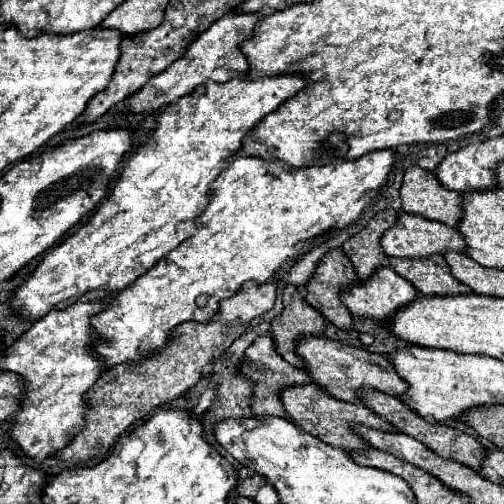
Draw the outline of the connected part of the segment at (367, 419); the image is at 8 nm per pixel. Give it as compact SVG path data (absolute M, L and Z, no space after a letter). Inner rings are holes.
M315 383L309 385L299 385L299 387L287 387L279 393L285 413L289 415L289 419L297 425L303 427L303 431L319 437L321 441L335 445L339 449L345 451L363 451L369 449L369 445L353 431L349 431L349 423L359 423L365 427L373 427L373 429L389 429L393 431L393 427L389 427L389 423L385 423L379 415L375 415L373 411L369 411L363 403L345 403L339 399L333 399L331 395L327 395L325 391L321 391L321 387L317 387Z

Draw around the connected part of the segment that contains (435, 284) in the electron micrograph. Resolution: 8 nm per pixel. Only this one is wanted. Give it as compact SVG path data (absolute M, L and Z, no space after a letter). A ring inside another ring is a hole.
M429 255L421 259L405 259L405 257L389 257L387 265L391 265L401 277L413 283L419 295L467 295L471 289L459 283L445 263L443 255Z

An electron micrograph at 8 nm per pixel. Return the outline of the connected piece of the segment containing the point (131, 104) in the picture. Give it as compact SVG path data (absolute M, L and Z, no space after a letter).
M229 13L225 17L221 17L217 23L213 23L205 33L201 33L187 49L185 53L171 63L165 71L153 75L141 91L137 91L135 95L131 95L127 99L125 111L127 113L145 113L151 115L155 111L159 111L163 105L169 105L171 101L189 95L197 85L201 85L203 81L211 79L215 83L225 83L229 79L245 79L247 75L247 59L239 49L239 43L253 35L253 27L255 23L261 19L261 15L257 13Z

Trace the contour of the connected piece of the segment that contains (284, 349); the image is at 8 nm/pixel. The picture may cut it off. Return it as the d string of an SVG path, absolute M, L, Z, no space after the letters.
M285 285L283 289L283 311L271 321L271 333L275 341L277 353L283 355L285 361L303 367L305 363L295 351L295 339L303 333L323 333L325 319L319 311L315 311L299 293L295 285Z

